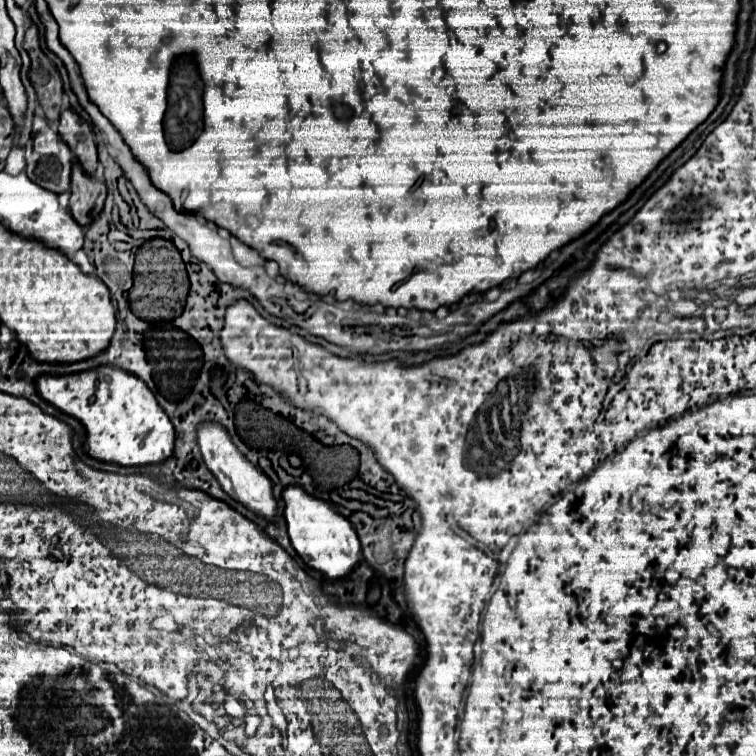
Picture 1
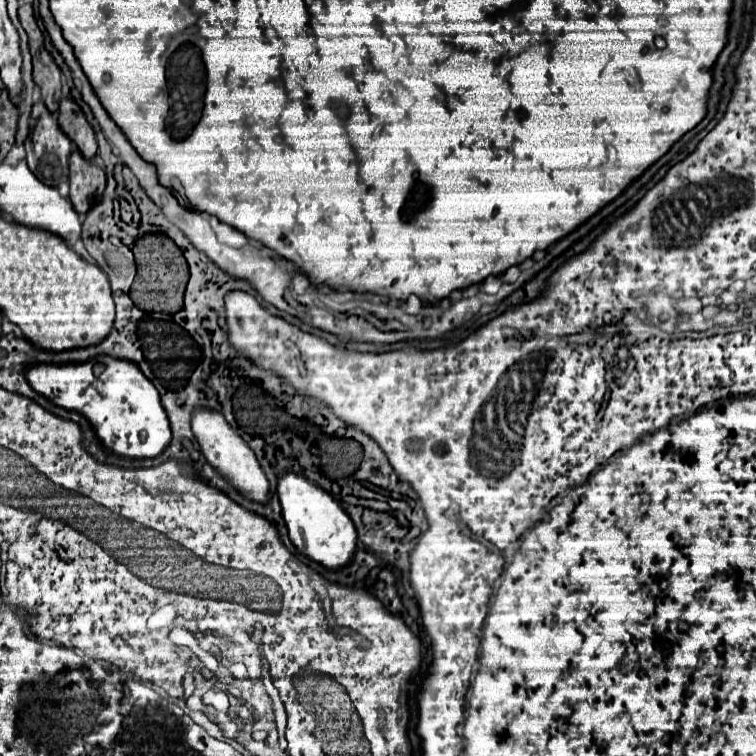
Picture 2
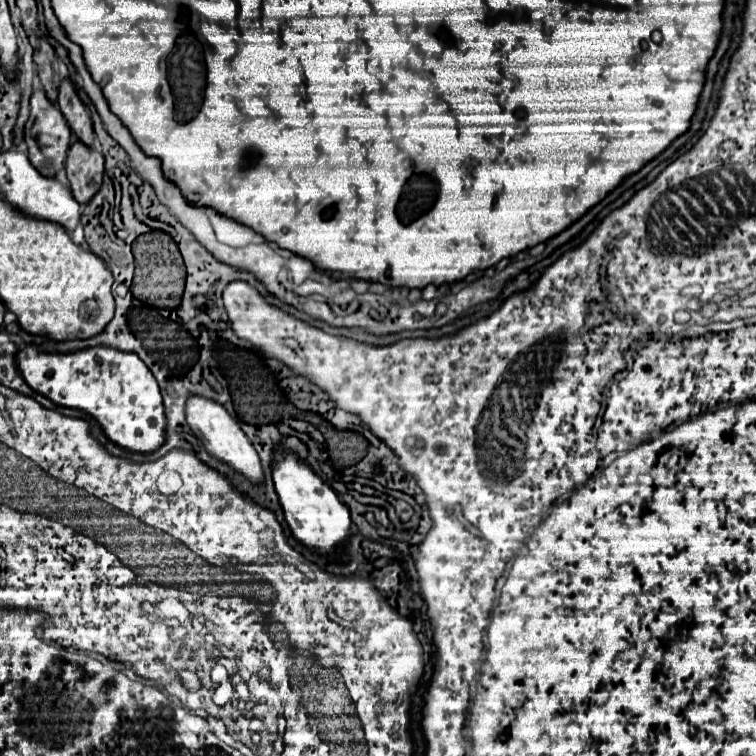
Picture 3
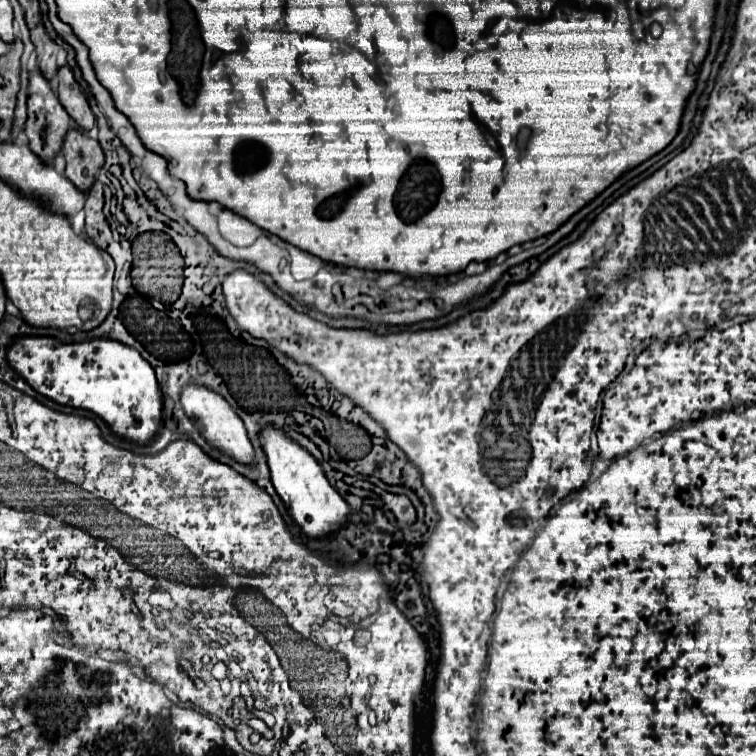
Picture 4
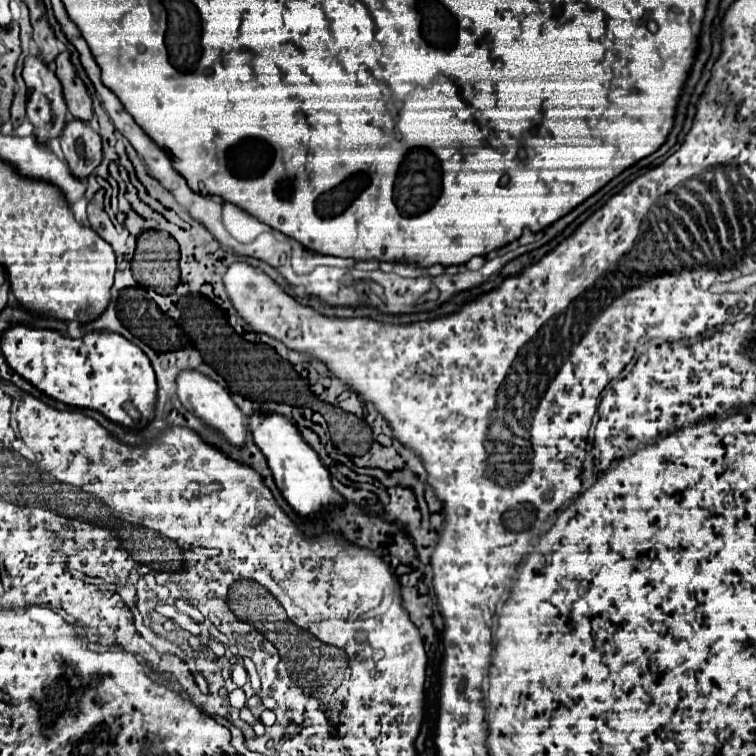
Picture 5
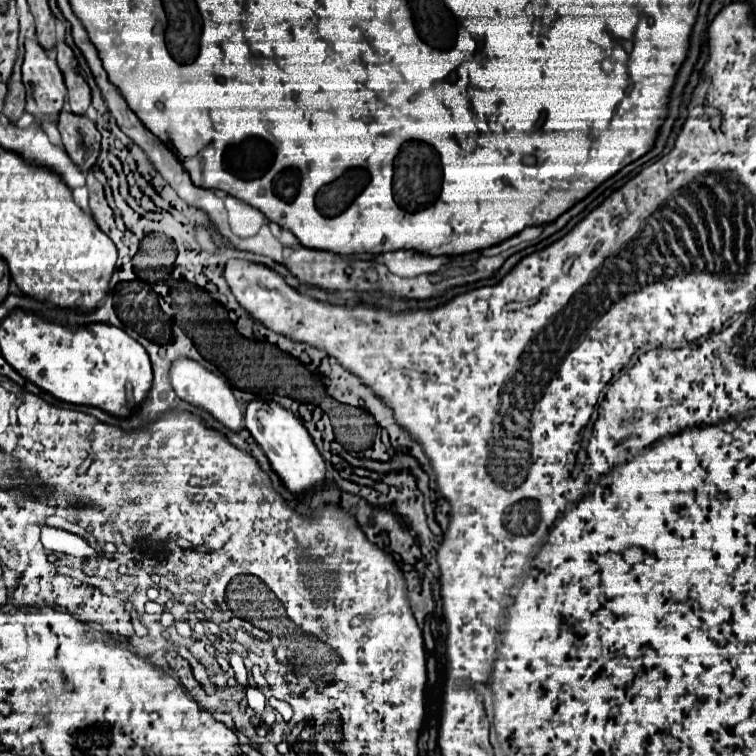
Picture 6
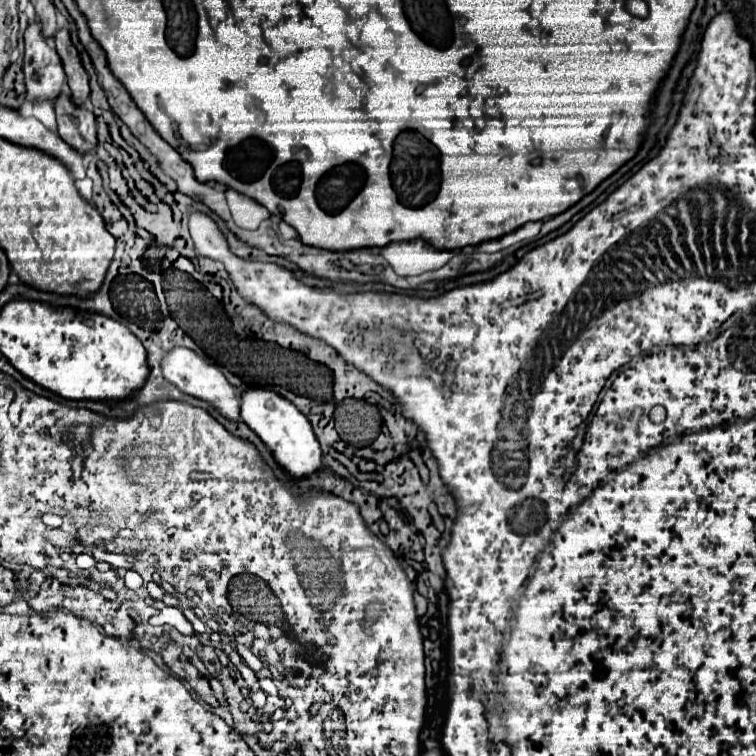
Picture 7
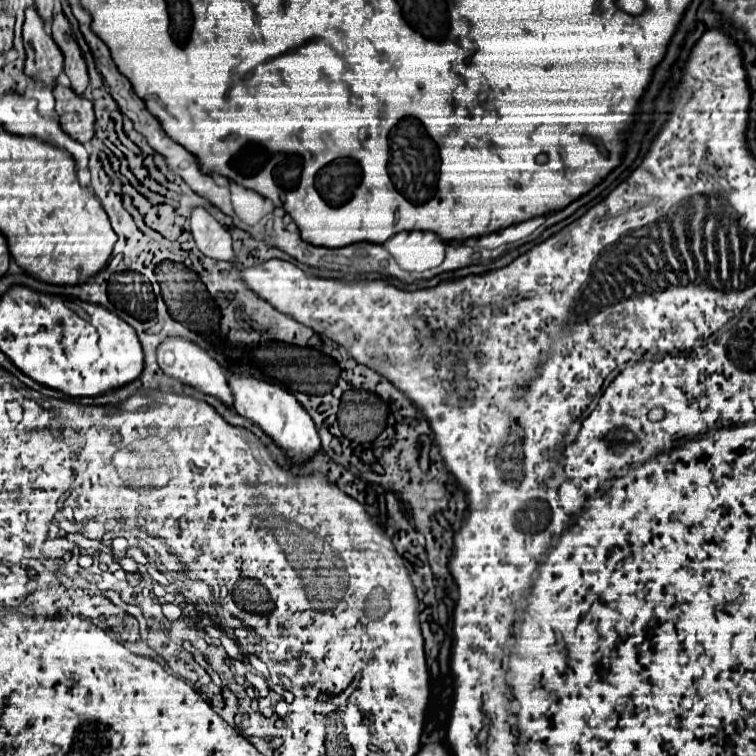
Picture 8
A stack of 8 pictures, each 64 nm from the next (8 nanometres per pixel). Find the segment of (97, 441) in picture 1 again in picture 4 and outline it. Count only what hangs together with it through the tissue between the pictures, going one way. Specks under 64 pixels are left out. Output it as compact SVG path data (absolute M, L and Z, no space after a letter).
M18 336L8 346L8 364L42 396L48 396L50 400L72 406L72 408L84 408L94 414L98 414L102 420L106 420L110 426L114 426L114 434L134 440L138 444L146 444L152 440L152 436L158 432L158 424L162 420L162 398L156 384L156 374L152 366L142 358L142 354L136 348L130 348L118 340L112 338L92 338L84 342L72 342L64 344L50 336Z

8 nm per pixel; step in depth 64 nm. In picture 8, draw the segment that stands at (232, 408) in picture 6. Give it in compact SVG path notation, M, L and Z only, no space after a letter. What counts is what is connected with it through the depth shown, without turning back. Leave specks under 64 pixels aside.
M168 336L160 346L158 346L158 364L160 368L168 374L168 376L174 376L194 388L198 388L200 392L204 394L210 394L210 396L216 396L220 398L224 404L232 406L232 396L230 396L230 388L226 384L226 376L224 376L224 370L222 366L208 354L208 350L200 348L196 342L188 340L188 338L182 338L182 336Z

